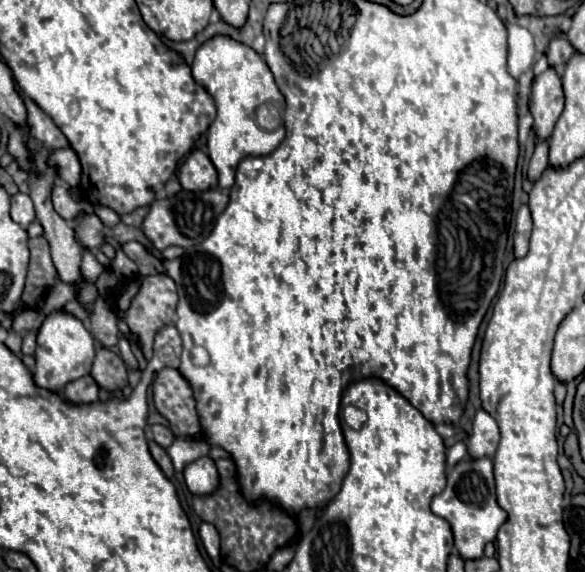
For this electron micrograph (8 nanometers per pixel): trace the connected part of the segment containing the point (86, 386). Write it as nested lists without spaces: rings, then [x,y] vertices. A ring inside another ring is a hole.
[[[91,374],[81,376],[77,380],[67,382],[67,386],[63,388],[63,398],[73,402],[73,404],[95,402],[95,400],[99,400],[99,386]]]

